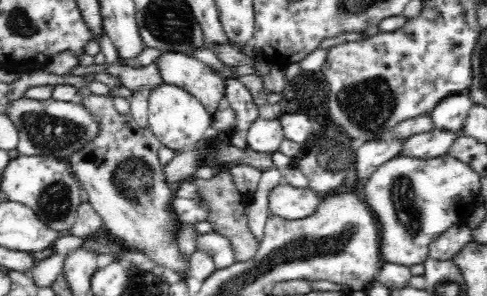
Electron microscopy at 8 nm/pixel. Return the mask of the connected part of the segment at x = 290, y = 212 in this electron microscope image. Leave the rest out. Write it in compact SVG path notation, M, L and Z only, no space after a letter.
M280 182L269 192L268 208L272 215L286 220L298 220L314 214L318 210L321 194L306 188L293 187L288 182Z

